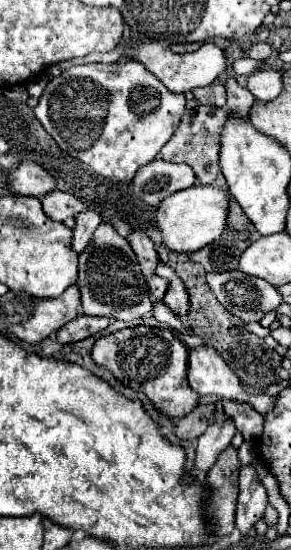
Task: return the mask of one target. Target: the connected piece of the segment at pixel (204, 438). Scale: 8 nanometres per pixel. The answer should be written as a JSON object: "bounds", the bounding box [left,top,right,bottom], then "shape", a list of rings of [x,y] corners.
{"bounds":[194,415,236,471],"shape":[[[218,415],[216,425],[208,427],[206,433],[196,439],[194,469],[196,471],[208,471],[216,463],[222,449],[226,449],[230,445],[234,433],[236,433],[236,427],[232,425],[232,421],[226,419],[224,415]]]}

